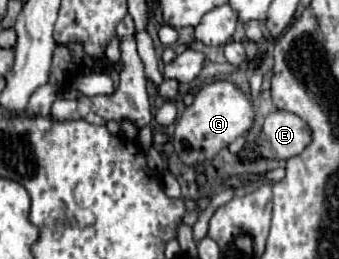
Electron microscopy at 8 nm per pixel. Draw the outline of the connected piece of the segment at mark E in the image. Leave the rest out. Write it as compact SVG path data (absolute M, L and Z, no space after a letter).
M288 111L270 113L264 121L256 157L262 153L268 159L290 159L300 155L312 139L312 131L298 115Z

